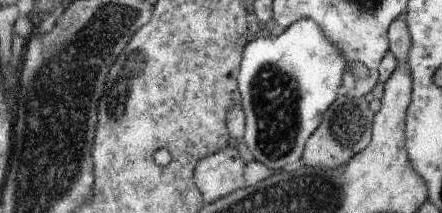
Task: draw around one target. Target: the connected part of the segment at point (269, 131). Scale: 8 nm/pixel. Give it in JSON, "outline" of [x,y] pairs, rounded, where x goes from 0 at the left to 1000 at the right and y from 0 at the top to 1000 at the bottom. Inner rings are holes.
{"outline":[[[704,85],[679,89],[663,103],[631,169],[613,174],[609,160],[604,174],[581,174],[579,188],[570,188],[554,207],[554,221],[550,225],[545,324],[536,357],[541,437],[545,441],[545,498],[554,526],[554,624],[550,662],[557,671],[557,685],[561,685],[566,714],[570,714],[584,761],[590,761],[595,775],[602,775],[606,789],[620,793],[627,808],[638,798],[649,770],[670,761],[674,742],[686,742],[692,662],[724,592],[735,516],[742,516],[742,502],[751,498],[751,484],[765,451],[765,418],[776,404],[774,380],[783,291],[785,282],[769,225],[753,211],[751,197],[744,192],[742,174],[735,174],[735,150],[726,136],[726,122],[719,122]]]}

